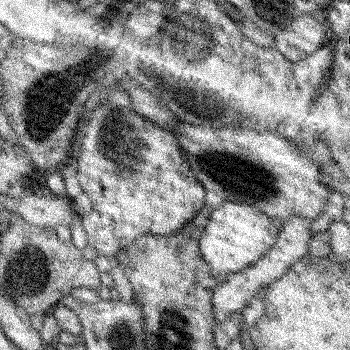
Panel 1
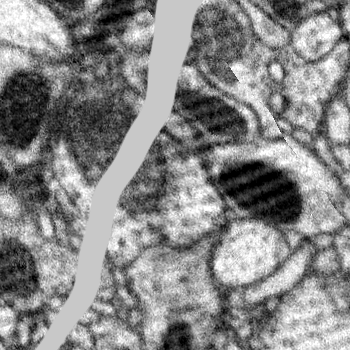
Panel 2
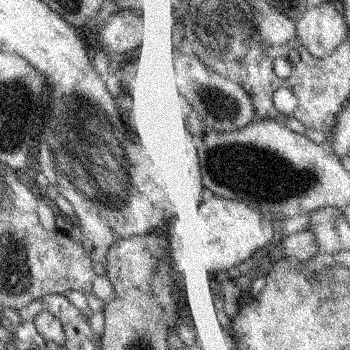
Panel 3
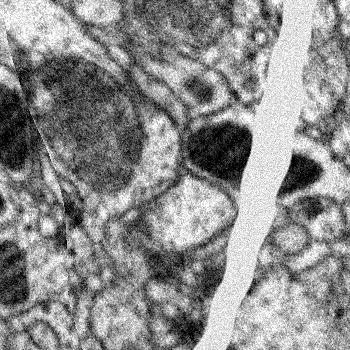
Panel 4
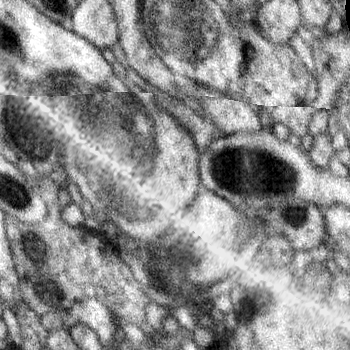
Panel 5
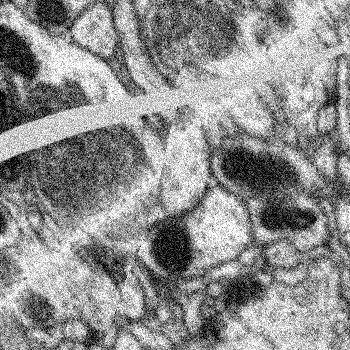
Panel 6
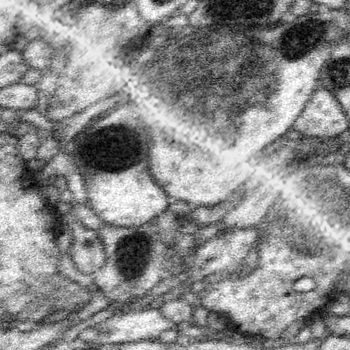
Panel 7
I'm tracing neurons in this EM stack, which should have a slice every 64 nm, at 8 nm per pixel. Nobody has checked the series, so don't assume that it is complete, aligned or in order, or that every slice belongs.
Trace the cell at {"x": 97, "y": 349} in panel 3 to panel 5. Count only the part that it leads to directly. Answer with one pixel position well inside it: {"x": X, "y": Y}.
{"x": 93, "y": 313}

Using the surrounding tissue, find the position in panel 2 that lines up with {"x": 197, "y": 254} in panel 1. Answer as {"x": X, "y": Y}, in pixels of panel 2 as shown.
{"x": 212, "y": 267}

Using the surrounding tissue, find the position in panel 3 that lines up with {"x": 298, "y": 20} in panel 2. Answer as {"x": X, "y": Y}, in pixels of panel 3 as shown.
{"x": 305, "y": 16}

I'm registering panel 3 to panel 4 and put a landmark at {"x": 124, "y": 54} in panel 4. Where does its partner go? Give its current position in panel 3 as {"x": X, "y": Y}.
{"x": 126, "y": 85}

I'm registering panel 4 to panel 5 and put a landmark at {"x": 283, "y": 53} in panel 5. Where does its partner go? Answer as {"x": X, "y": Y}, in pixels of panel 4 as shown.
{"x": 317, "y": 48}

